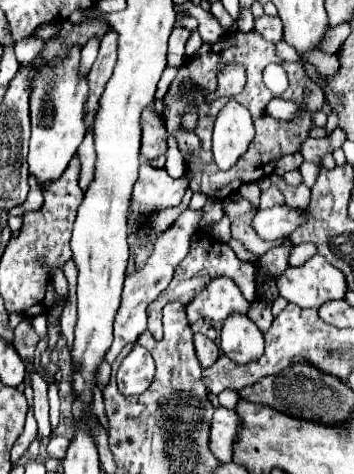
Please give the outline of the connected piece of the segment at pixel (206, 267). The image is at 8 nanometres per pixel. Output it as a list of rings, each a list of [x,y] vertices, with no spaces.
[[[200,230],[192,236],[190,240],[190,252],[186,254],[186,258],[178,264],[178,268],[174,270],[174,278],[168,286],[168,290],[164,290],[164,294],[160,294],[150,306],[148,306],[148,330],[152,332],[152,336],[156,340],[162,338],[162,308],[166,302],[172,302],[172,300],[180,300],[182,304],[190,304],[192,298],[196,298],[202,288],[216,276],[228,276],[236,282],[236,286],[242,290],[244,298],[252,304],[258,294],[256,294],[256,266],[254,264],[246,264],[246,262],[240,262],[234,254],[234,250],[224,244],[224,242],[218,242],[216,238],[212,238],[208,232]]]

